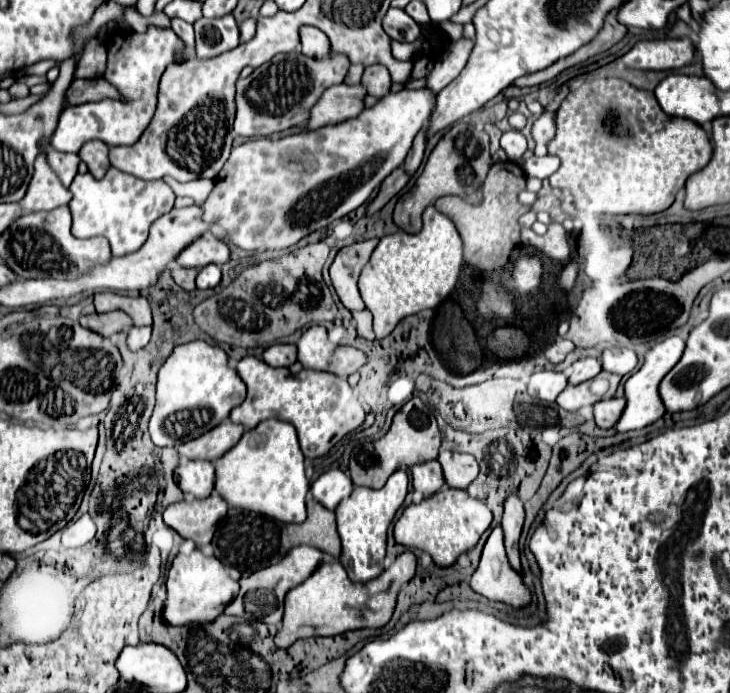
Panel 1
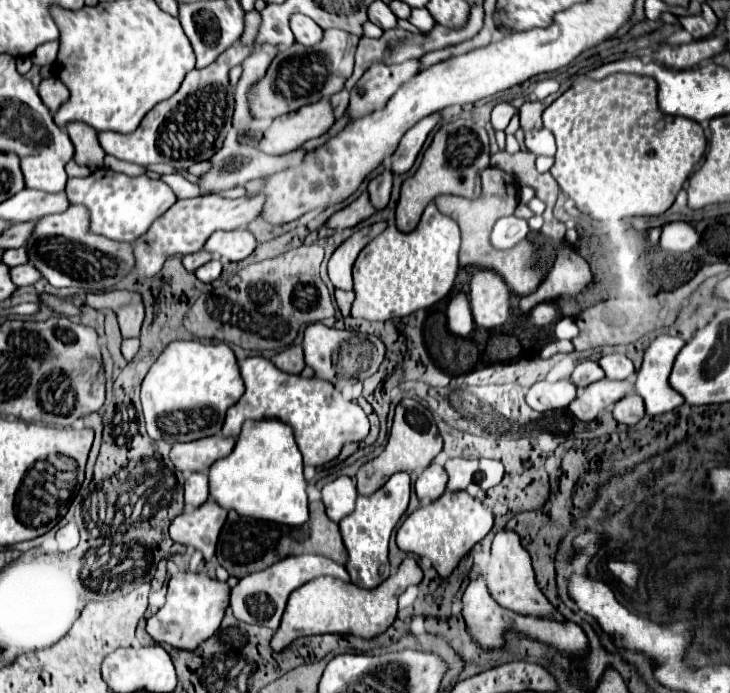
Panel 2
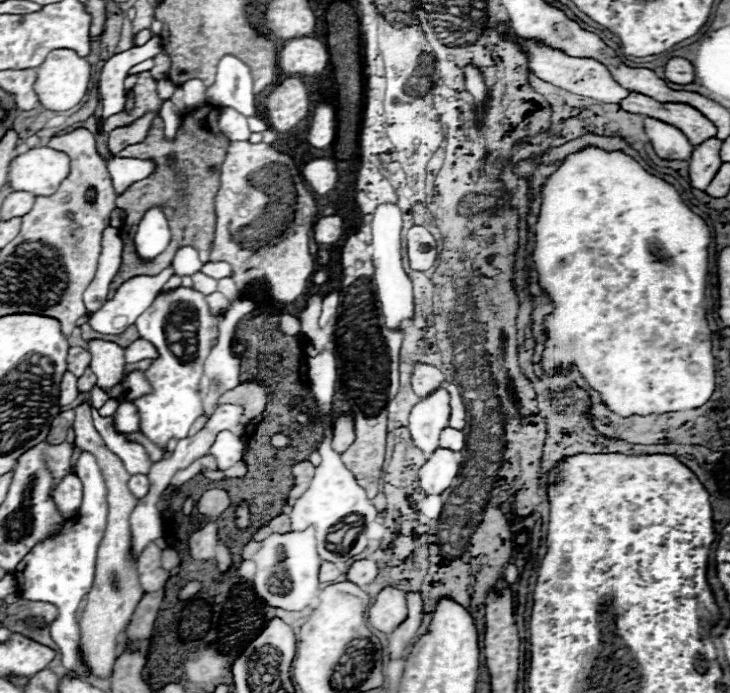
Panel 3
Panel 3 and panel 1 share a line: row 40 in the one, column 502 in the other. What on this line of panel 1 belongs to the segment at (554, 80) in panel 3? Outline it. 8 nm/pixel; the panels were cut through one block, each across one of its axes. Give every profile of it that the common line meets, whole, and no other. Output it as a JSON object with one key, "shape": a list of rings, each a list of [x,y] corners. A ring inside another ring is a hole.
{"shape":[[[512,496],[504,504],[504,516],[502,516],[502,530],[504,530],[504,546],[506,546],[506,556],[510,566],[520,572],[520,550],[518,550],[518,540],[524,524],[524,504],[520,498]]]}

